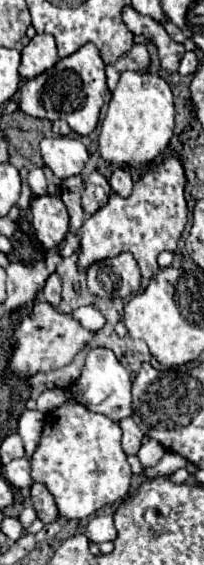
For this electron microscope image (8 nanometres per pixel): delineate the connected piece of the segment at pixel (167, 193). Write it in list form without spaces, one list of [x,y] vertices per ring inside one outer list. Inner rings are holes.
[[[177,152],[167,158],[159,158],[153,166],[145,168],[133,186],[129,198],[111,194],[109,202],[101,206],[93,216],[89,216],[81,226],[81,254],[79,266],[85,270],[89,264],[117,256],[121,252],[131,252],[141,268],[141,276],[149,280],[157,270],[157,256],[167,250],[175,252],[177,240],[187,224],[187,200],[185,200],[185,168]]]

